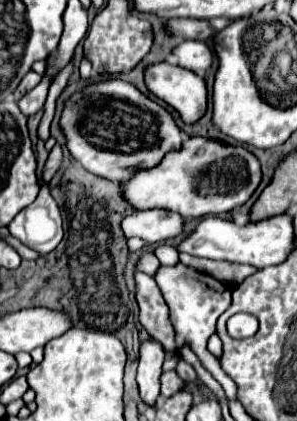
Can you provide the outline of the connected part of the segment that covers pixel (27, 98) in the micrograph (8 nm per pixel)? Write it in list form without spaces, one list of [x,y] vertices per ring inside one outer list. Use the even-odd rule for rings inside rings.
[[[44,74],[42,76],[42,82],[36,88],[32,88],[28,94],[24,94],[22,100],[18,100],[18,108],[22,110],[22,114],[32,116],[32,114],[36,114],[44,106],[50,84],[52,84],[52,76],[50,74]]]

